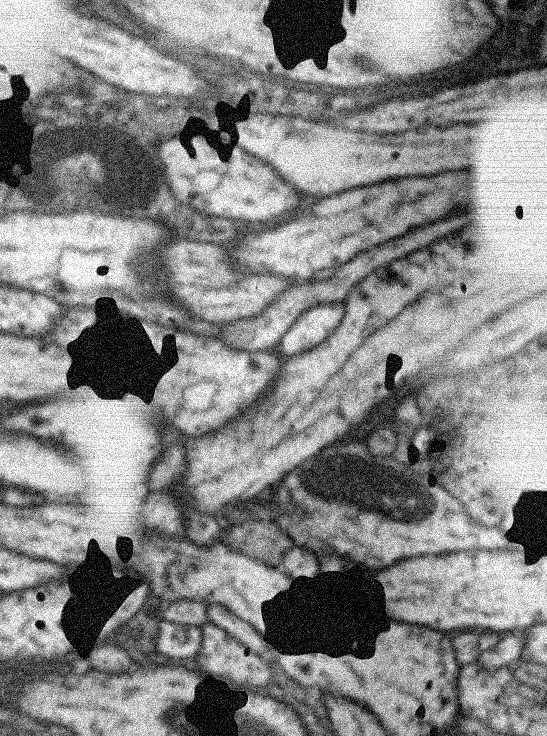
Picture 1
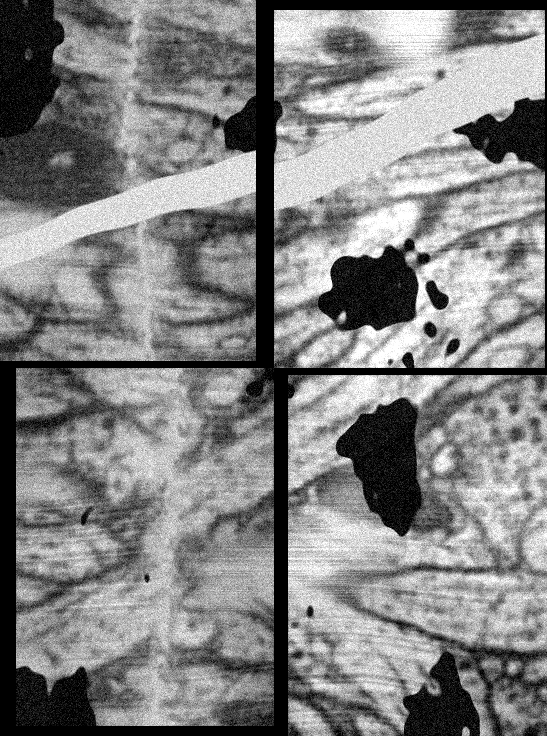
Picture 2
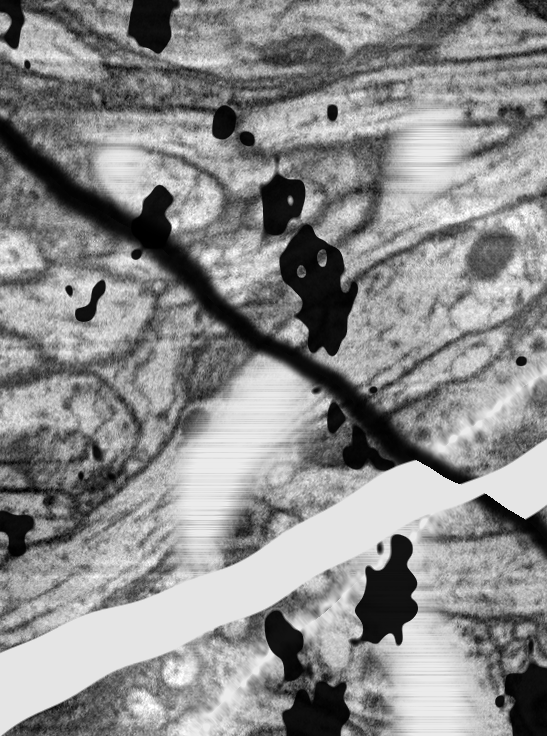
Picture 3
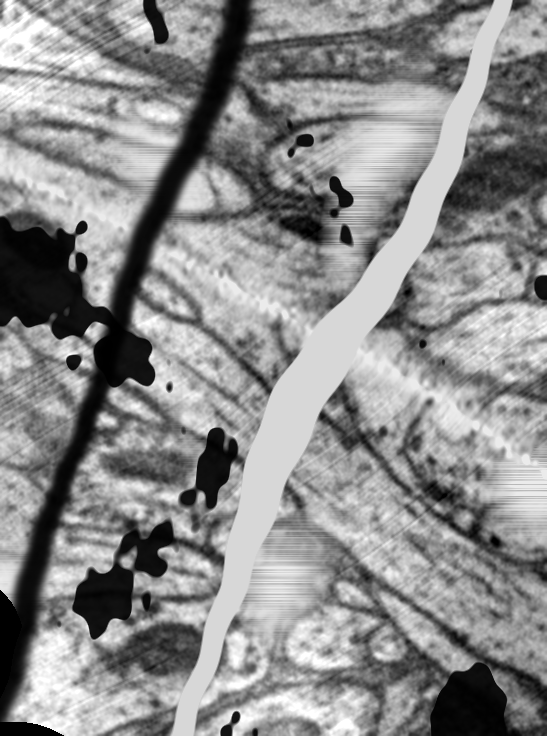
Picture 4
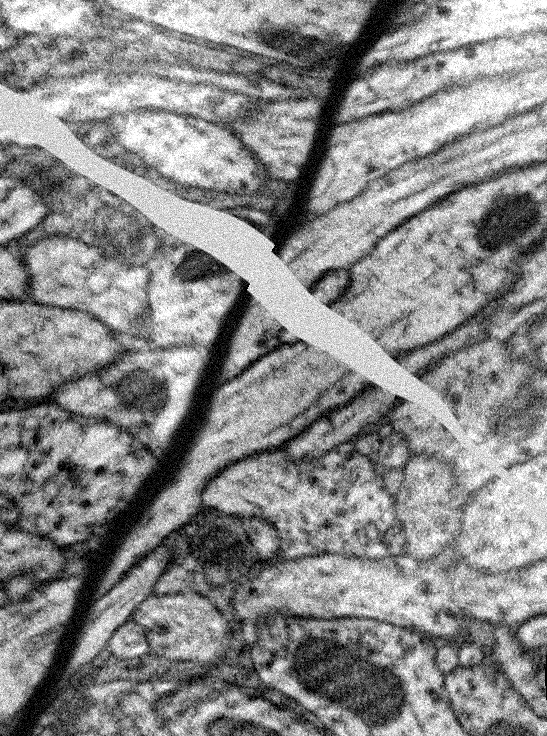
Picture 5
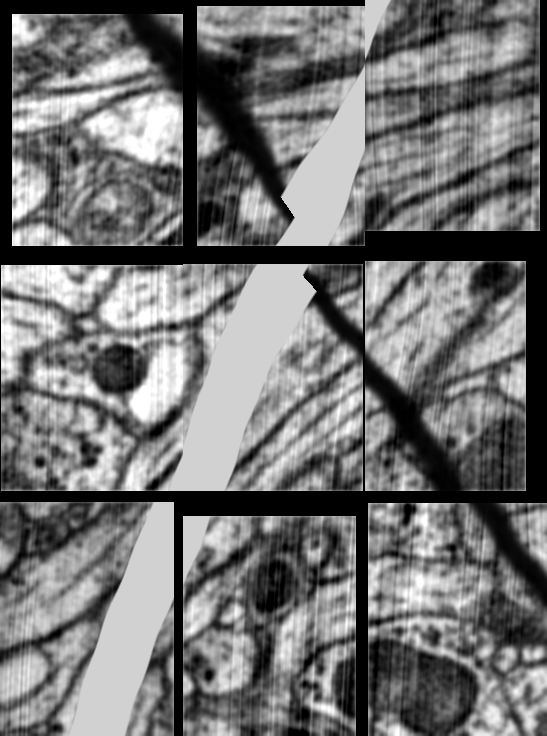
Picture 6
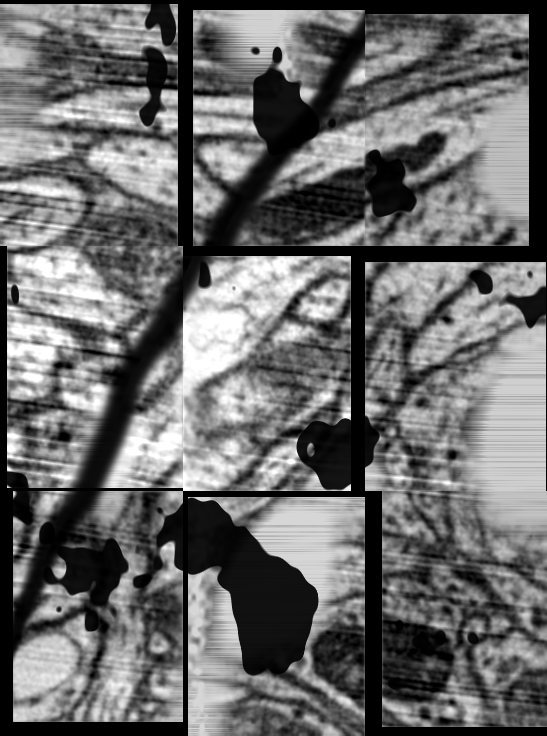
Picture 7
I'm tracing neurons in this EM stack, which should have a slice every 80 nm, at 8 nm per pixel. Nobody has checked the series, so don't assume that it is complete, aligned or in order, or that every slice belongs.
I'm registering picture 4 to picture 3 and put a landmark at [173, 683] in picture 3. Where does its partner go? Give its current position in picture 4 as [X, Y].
[389, 656]

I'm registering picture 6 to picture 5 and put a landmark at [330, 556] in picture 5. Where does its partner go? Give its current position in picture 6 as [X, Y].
[391, 557]

